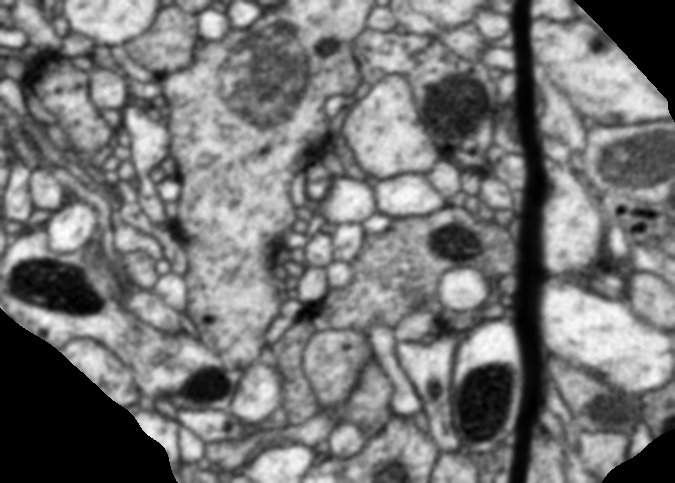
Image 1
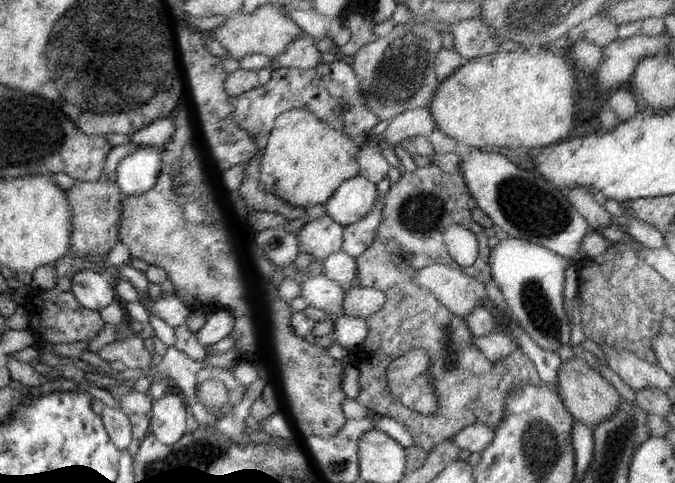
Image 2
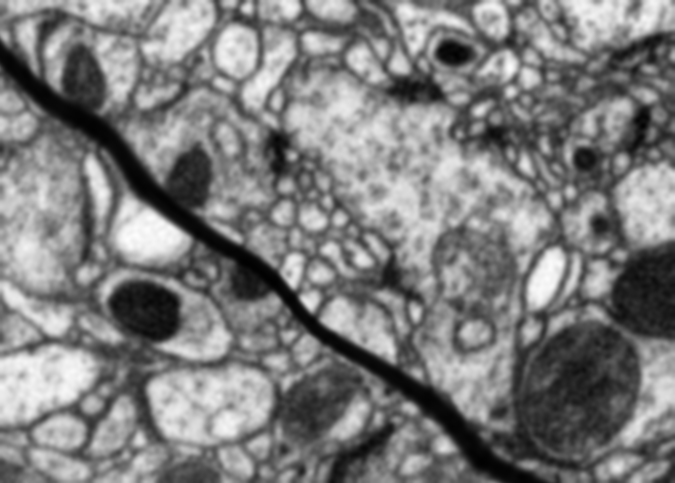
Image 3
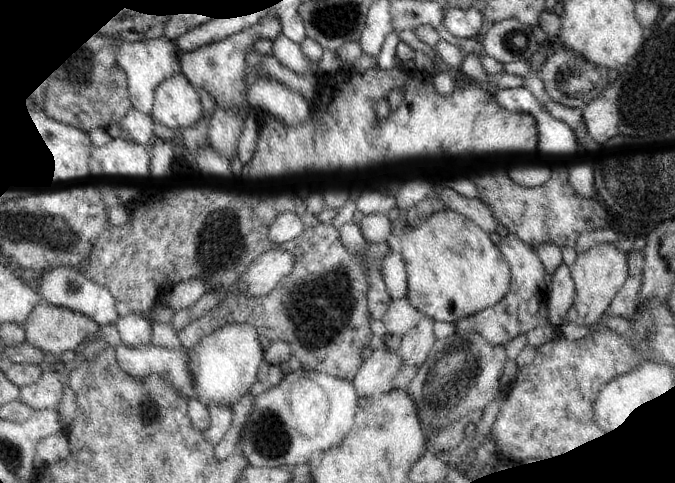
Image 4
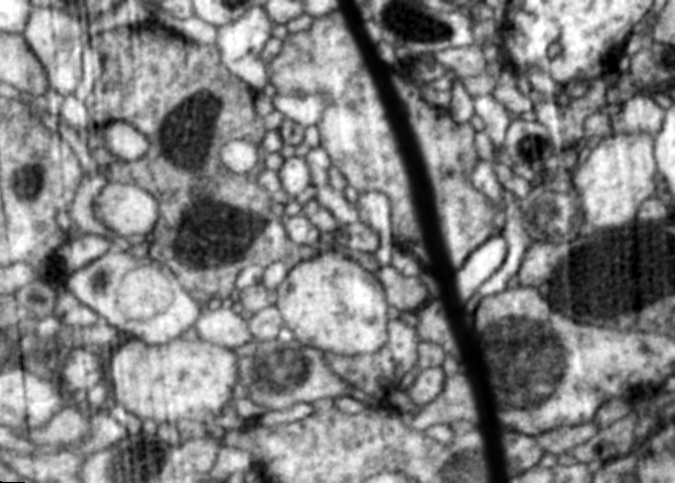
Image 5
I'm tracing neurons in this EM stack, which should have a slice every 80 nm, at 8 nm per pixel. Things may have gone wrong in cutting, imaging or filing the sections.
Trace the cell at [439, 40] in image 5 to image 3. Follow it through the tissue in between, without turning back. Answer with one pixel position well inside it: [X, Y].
[451, 52]

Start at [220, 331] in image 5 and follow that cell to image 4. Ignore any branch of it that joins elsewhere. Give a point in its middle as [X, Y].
[375, 375]

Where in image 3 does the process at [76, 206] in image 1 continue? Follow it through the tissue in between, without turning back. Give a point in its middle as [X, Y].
[495, 19]

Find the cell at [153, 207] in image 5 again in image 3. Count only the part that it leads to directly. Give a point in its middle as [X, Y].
[147, 225]

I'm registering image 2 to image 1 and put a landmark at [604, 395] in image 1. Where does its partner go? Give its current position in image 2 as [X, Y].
[674, 210]

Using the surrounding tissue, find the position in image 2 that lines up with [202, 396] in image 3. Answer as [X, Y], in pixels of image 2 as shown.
[494, 109]

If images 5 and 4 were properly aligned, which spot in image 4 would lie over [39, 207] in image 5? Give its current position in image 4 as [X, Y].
[182, 422]

